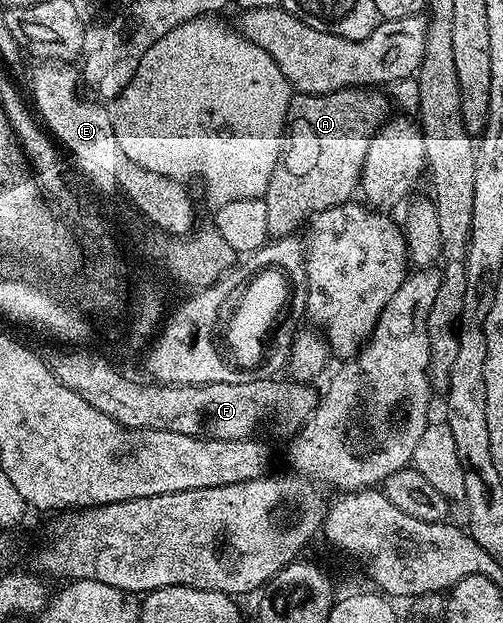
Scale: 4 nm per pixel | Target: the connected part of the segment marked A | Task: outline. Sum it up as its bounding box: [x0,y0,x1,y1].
[263,88,388,239]

